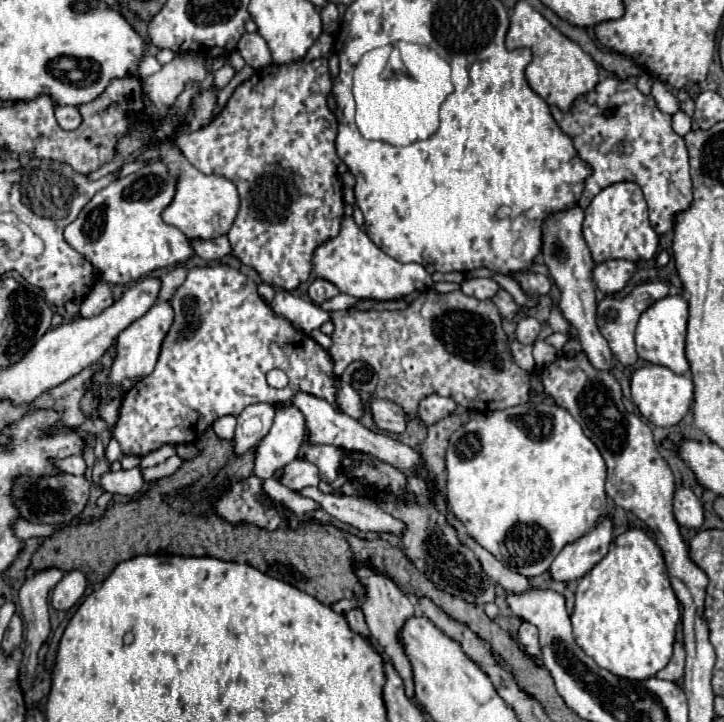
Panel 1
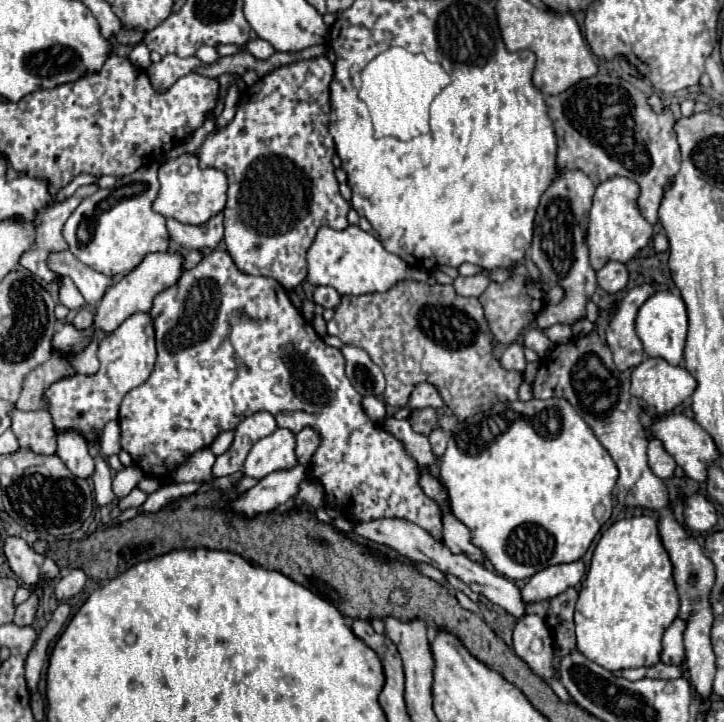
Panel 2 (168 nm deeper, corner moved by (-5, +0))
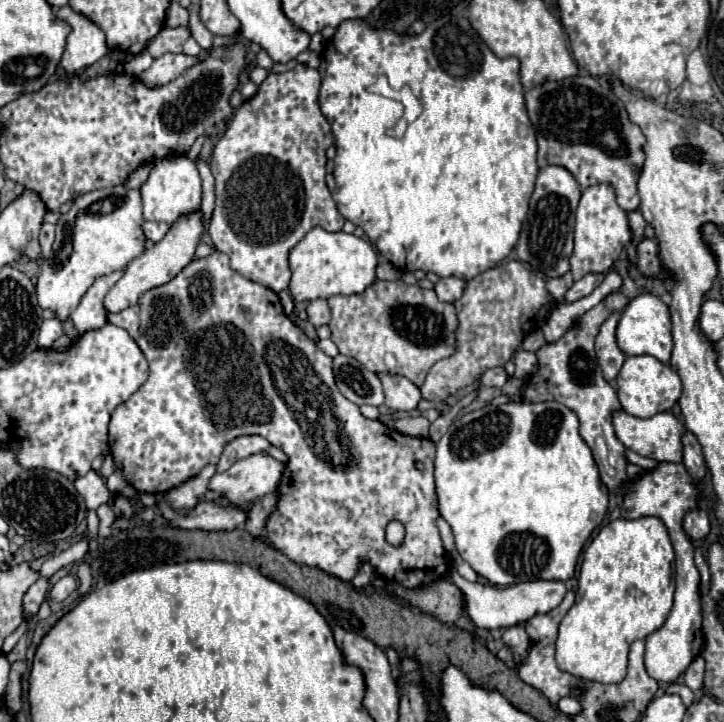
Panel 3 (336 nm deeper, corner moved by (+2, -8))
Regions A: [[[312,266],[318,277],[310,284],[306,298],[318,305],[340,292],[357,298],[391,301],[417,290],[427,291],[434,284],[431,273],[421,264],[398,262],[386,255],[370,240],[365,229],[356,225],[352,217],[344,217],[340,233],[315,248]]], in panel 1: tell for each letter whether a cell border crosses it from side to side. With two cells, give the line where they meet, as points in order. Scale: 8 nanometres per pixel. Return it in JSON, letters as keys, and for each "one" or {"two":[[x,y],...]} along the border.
{"A":{"two":[[317,278],[327,279],[339,292]]}}

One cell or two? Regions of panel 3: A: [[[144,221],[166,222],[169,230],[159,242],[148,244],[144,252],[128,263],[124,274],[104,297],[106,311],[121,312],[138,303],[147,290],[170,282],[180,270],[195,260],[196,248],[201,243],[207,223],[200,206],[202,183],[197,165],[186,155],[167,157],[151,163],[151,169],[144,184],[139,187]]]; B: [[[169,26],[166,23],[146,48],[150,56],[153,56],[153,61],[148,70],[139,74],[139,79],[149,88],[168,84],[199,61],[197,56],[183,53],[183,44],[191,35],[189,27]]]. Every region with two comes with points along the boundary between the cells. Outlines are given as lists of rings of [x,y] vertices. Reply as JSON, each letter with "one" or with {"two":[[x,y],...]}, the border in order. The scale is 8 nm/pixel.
{"A":{"two":[[199,209],[189,214],[181,215],[169,225]]},"B":{"two":[[182,53],[166,51],[162,55],[153,58]]}}

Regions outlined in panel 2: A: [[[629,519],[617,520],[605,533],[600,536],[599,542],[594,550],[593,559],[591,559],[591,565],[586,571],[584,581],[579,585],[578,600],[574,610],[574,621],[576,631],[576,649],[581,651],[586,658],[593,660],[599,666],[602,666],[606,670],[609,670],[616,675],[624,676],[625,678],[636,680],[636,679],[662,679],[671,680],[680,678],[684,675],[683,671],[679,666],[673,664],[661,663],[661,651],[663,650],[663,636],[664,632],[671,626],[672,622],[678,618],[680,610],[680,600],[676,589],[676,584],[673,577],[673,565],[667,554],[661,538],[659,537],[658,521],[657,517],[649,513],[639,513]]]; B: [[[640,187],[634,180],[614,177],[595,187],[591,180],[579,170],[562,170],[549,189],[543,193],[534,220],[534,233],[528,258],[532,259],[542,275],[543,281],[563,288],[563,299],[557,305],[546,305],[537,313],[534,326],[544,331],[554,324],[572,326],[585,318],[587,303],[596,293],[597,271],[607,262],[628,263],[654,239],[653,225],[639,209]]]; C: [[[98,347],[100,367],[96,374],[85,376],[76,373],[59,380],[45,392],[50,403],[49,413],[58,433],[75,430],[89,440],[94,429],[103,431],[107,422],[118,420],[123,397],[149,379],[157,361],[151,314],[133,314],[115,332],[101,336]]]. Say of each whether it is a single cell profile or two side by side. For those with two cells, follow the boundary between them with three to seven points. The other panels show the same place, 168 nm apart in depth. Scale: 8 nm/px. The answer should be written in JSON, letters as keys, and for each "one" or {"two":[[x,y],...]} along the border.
{"A":{"two":[[660,663],[622,669],[615,672]]},"B":{"two":[[596,187],[590,209],[587,212],[586,230],[589,263],[596,271]]},"C":"one"}

